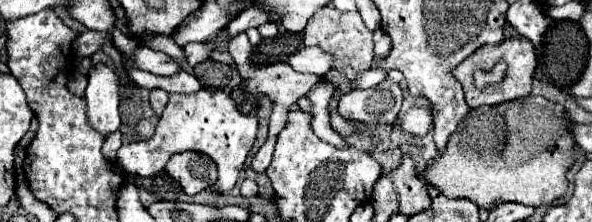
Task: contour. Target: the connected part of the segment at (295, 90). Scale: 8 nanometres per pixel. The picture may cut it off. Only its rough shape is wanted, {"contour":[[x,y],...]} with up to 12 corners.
{"contour":[[247,34],[229,42],[245,93],[243,112],[261,94],[273,100],[269,138],[291,106],[325,80],[289,64],[256,64]]}

